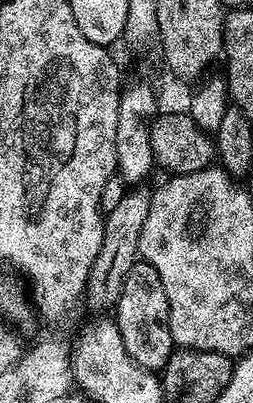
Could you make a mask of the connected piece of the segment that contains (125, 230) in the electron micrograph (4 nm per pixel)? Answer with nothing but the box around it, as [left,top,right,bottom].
[84,188,150,307]

